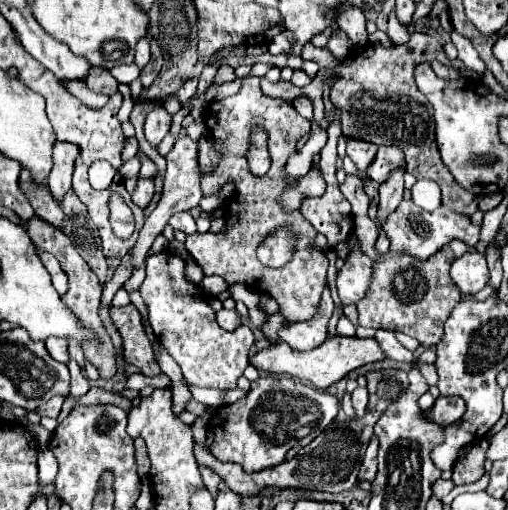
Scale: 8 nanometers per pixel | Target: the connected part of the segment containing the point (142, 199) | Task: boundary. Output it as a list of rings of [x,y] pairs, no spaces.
[[[138,179],[138,185],[136,185],[134,193],[132,193],[132,201],[138,207],[146,209],[148,203],[150,203],[150,199],[152,199],[152,195],[154,195],[154,181],[150,181],[150,179]]]

